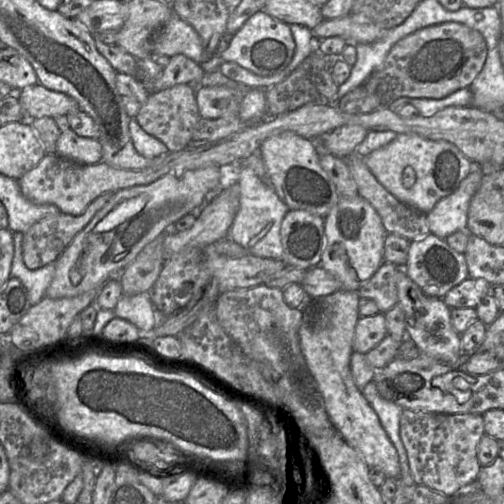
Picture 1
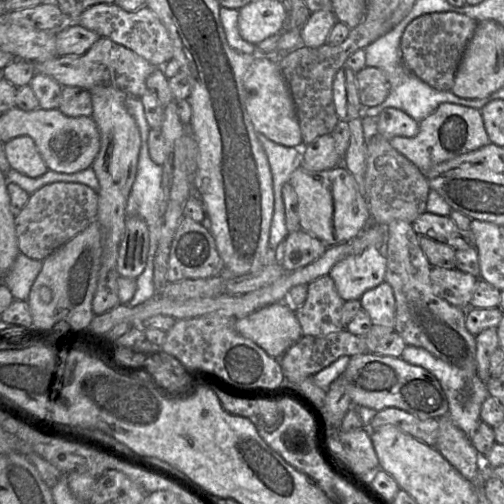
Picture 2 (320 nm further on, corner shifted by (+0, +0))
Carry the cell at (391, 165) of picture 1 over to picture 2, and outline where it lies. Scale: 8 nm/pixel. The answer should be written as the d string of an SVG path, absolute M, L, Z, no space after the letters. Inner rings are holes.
M443 103L419 122L419 131L414 137L391 137L389 144L412 162L425 176L435 165L477 150L490 143L484 127L481 110L462 105Z

